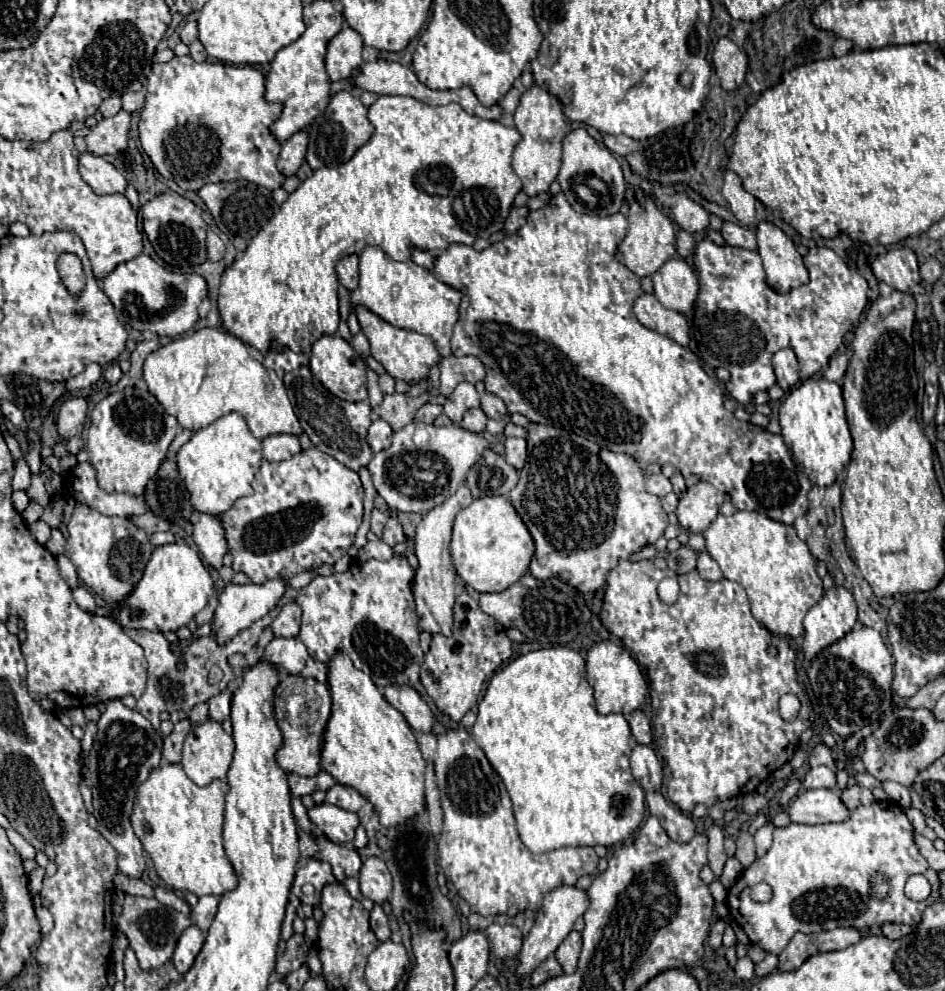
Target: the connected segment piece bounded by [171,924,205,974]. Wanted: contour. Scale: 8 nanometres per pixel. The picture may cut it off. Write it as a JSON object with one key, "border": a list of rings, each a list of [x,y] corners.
{"border":[[[195,924],[189,926],[189,928],[181,934],[181,938],[179,938],[179,942],[177,942],[177,948],[175,948],[175,954],[173,954],[173,958],[171,958],[171,962],[173,962],[173,966],[175,966],[175,970],[177,970],[179,974],[185,974],[185,972],[193,966],[195,956],[199,954],[203,942],[205,942],[205,934],[203,934]]]}

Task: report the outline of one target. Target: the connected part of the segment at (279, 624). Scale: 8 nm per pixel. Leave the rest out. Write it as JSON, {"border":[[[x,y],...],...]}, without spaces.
{"border":[[[297,602],[285,604],[271,624],[275,636],[297,636],[299,626],[301,626],[301,606]]]}

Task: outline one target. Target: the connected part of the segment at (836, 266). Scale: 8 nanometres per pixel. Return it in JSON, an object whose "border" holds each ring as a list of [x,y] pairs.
{"border":[[[701,240],[693,252],[693,264],[701,282],[701,292],[695,304],[693,336],[697,340],[701,358],[709,366],[713,368],[723,366],[729,370],[731,378],[725,386],[727,386],[727,392],[739,404],[749,404],[755,392],[769,390],[775,384],[772,358],[773,354],[783,346],[789,346],[795,350],[803,380],[817,374],[823,366],[827,366],[829,358],[845,342],[847,332],[851,332],[859,324],[859,318],[867,308],[869,286],[865,278],[859,276],[857,272],[851,272],[847,264],[833,250],[811,248],[809,254],[803,258],[803,262],[809,270],[809,282],[787,294],[779,294],[767,284],[761,256],[753,250],[733,248],[733,246],[715,246],[711,240]]]}

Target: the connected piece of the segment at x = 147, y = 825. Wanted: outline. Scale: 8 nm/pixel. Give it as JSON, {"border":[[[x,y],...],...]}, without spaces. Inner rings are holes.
{"border":[[[163,764],[141,784],[137,790],[137,800],[131,816],[131,824],[135,836],[141,840],[145,852],[151,856],[159,878],[179,892],[193,892],[197,896],[223,896],[229,890],[237,888],[235,870],[223,850],[223,812],[225,812],[225,796],[229,792],[227,782],[215,780],[209,786],[193,784],[179,764]]]}

